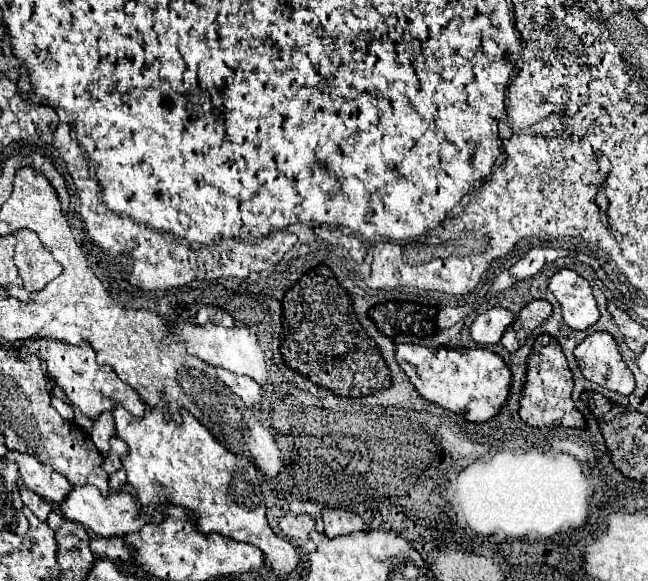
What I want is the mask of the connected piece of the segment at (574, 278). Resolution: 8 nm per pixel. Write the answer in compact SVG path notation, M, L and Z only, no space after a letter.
M561 269L549 281L551 293L561 303L561 313L571 329L583 331L601 319L589 283L571 269Z

